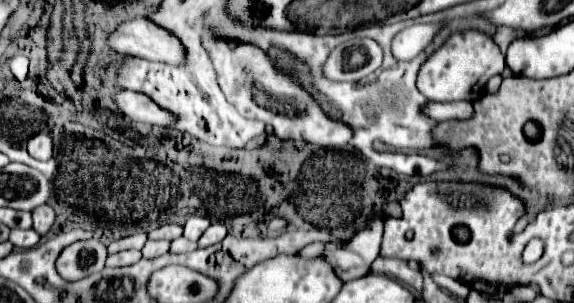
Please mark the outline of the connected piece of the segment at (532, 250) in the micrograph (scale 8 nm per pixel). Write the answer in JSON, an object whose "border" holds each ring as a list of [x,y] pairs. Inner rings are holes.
{"border":[[[541,238],[531,240],[531,242],[526,245],[522,253],[523,262],[525,262],[525,264],[533,264],[535,260],[539,260],[539,258],[541,258],[543,250],[545,250],[545,244],[541,242]]]}

